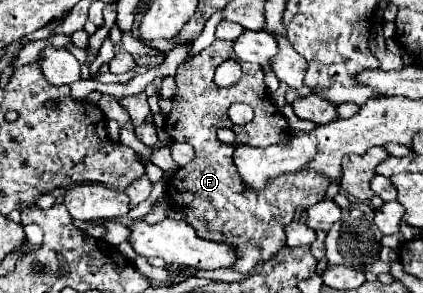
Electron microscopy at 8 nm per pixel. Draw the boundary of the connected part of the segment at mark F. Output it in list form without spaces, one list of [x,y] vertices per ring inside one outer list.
[[[216,39],[200,55],[178,67],[174,77],[178,89],[172,97],[172,111],[164,121],[164,129],[174,141],[192,145],[194,159],[186,167],[174,171],[166,181],[166,197],[170,199],[170,207],[184,213],[184,221],[196,229],[196,235],[208,241],[232,245],[236,251],[236,263],[232,265],[232,271],[246,273],[252,271],[256,263],[268,261],[280,247],[286,245],[285,223],[293,221],[296,209],[306,209],[318,203],[322,199],[318,185],[324,185],[326,195],[330,179],[324,179],[324,175],[316,175],[314,171],[296,171],[296,175],[280,175],[280,179],[272,179],[272,185],[268,185],[264,191],[252,191],[250,187],[244,189],[242,179],[236,175],[236,167],[232,163],[232,145],[226,145],[216,137],[220,123],[224,125],[224,121],[228,121],[228,107],[236,101],[242,101],[256,109],[252,123],[244,127],[232,127],[238,135],[238,141],[244,139],[244,143],[252,141],[250,145],[268,147],[272,143],[286,141],[290,129],[282,115],[270,111],[274,109],[274,103],[268,97],[262,67],[258,63],[240,61],[242,77],[232,87],[218,87],[214,83],[214,69],[220,65],[220,61],[232,57],[236,57],[232,51],[232,41]]]

